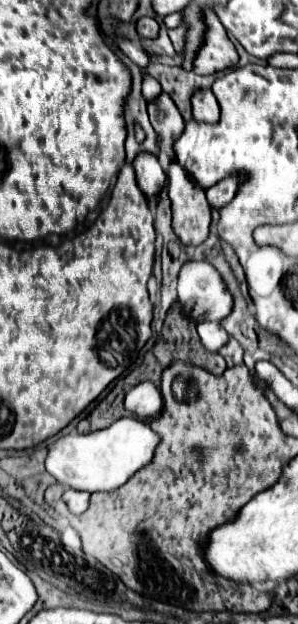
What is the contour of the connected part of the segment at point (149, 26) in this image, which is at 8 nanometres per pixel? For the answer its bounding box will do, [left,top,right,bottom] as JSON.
[135,17,159,37]

